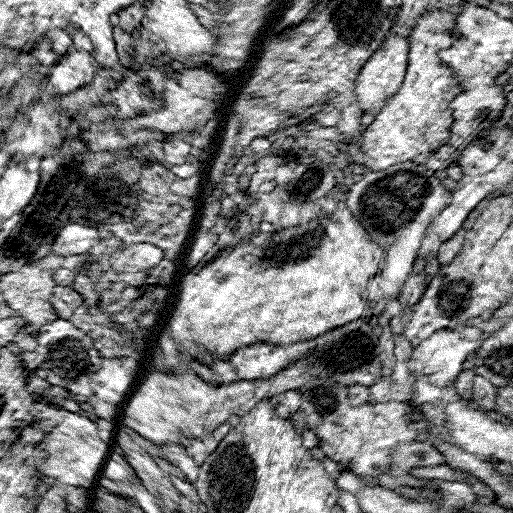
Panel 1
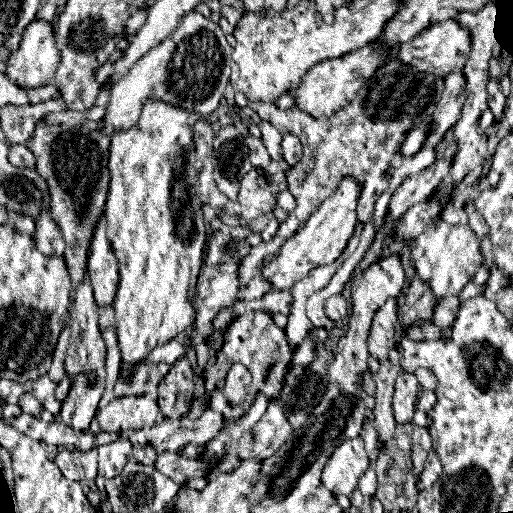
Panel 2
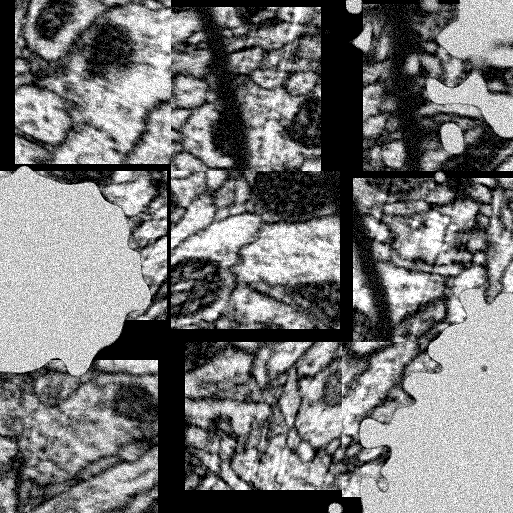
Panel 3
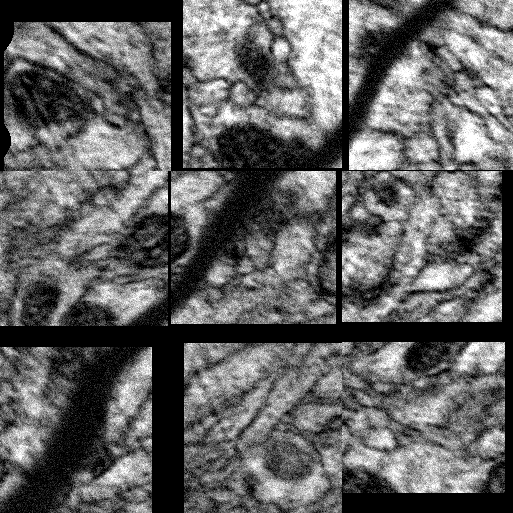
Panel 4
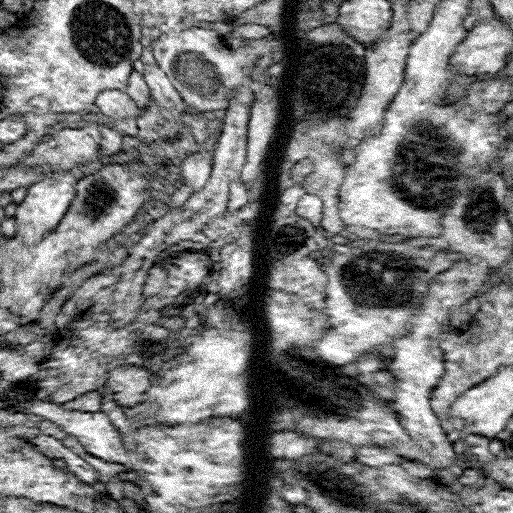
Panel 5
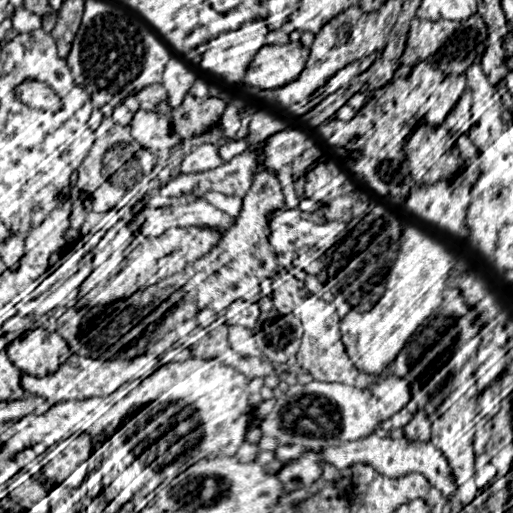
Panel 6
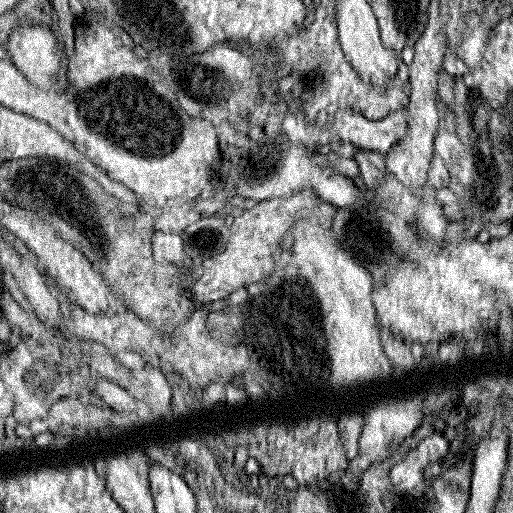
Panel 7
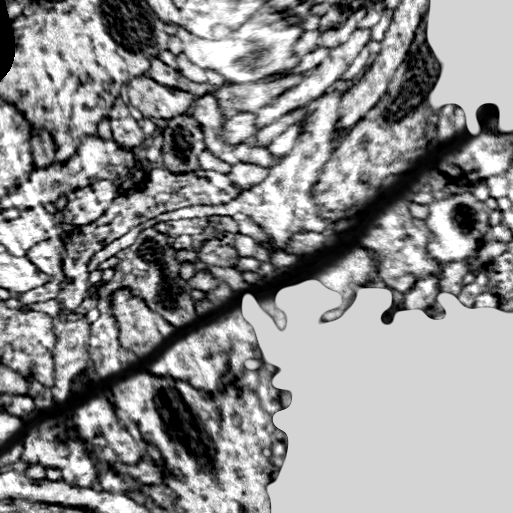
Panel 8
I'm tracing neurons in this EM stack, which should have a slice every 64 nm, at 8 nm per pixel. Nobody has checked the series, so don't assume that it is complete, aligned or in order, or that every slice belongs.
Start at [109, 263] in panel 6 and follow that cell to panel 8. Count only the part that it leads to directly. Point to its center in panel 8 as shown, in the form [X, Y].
[342, 58]

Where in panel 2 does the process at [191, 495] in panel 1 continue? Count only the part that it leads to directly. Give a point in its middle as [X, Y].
[28, 403]

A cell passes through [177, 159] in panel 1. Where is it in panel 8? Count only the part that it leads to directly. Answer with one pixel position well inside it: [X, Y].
[240, 129]

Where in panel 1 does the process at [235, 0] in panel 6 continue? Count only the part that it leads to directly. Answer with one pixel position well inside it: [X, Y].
[0, 58]

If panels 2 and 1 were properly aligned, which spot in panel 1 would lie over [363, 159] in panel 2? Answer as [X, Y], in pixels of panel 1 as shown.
[294, 66]

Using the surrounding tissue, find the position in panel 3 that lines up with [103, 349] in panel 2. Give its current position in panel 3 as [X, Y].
[405, 253]

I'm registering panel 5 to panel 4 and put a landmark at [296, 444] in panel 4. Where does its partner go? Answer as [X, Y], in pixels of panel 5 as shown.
[196, 94]

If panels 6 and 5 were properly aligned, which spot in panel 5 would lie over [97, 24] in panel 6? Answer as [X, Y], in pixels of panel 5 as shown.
[80, 13]

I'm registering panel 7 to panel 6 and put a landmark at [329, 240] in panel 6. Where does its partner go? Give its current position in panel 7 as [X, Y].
[252, 355]

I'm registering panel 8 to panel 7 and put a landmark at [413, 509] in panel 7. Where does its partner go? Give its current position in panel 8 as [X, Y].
[65, 424]

